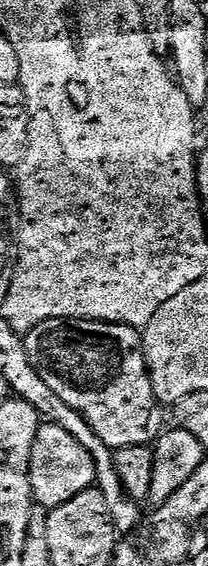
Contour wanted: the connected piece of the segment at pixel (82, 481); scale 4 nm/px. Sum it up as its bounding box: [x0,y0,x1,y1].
[31,422,95,509]

